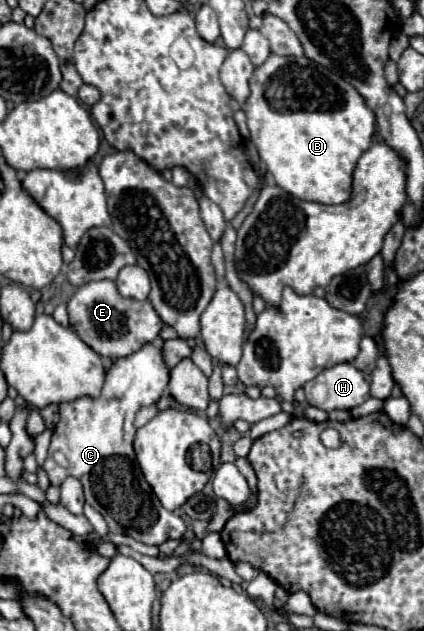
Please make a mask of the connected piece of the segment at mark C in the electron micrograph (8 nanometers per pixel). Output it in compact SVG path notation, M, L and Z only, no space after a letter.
M145 344L139 352L115 360L105 376L99 398L79 398L59 406L59 422L53 428L49 456L43 464L53 486L61 486L67 476L79 478L85 490L85 502L105 518L111 532L119 534L121 524L123 534L155 546L169 538L183 538L185 524L179 512L169 512L161 506L145 482L135 460L131 426L137 410L155 404L167 388L167 382L169 370L159 344Z

